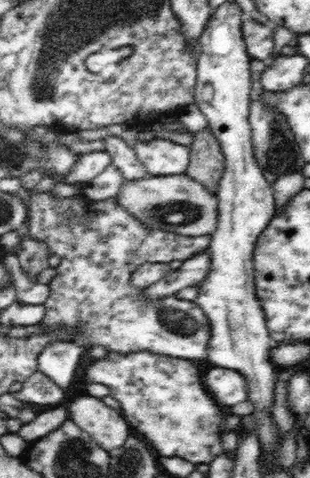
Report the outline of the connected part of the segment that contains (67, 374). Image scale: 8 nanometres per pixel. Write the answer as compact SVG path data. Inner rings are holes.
M56 340L40 353L37 359L39 370L46 373L62 389L68 389L86 351L86 348L74 342Z

